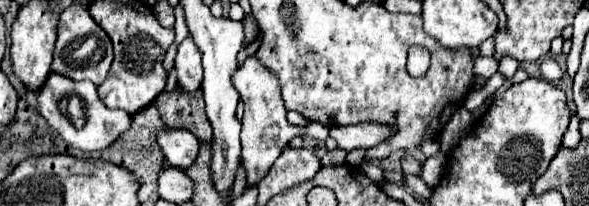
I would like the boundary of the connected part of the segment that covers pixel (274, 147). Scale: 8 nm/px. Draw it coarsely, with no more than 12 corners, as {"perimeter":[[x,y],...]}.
{"perimeter":[[256,56],[234,74],[244,102],[242,166],[258,186],[294,136],[329,127],[286,120],[278,78]]}

